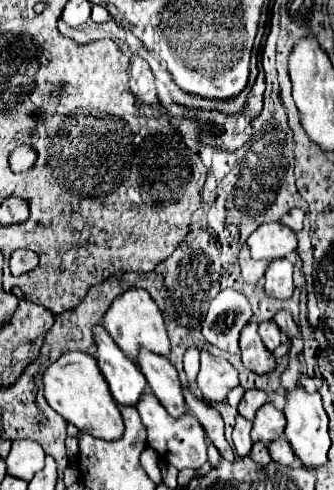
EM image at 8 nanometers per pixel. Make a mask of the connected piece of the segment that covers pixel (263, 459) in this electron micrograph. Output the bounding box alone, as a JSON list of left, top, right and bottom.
[250,444,270,466]

